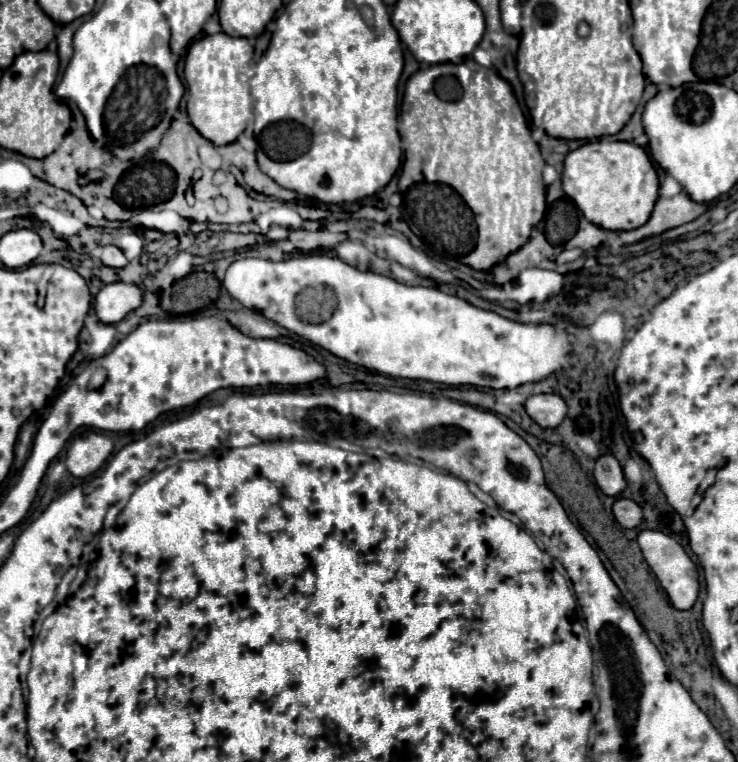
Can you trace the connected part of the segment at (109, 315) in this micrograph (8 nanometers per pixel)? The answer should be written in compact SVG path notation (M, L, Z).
M112 282L106 284L94 302L94 310L104 324L120 322L128 312L136 310L144 300L144 292L138 284Z

